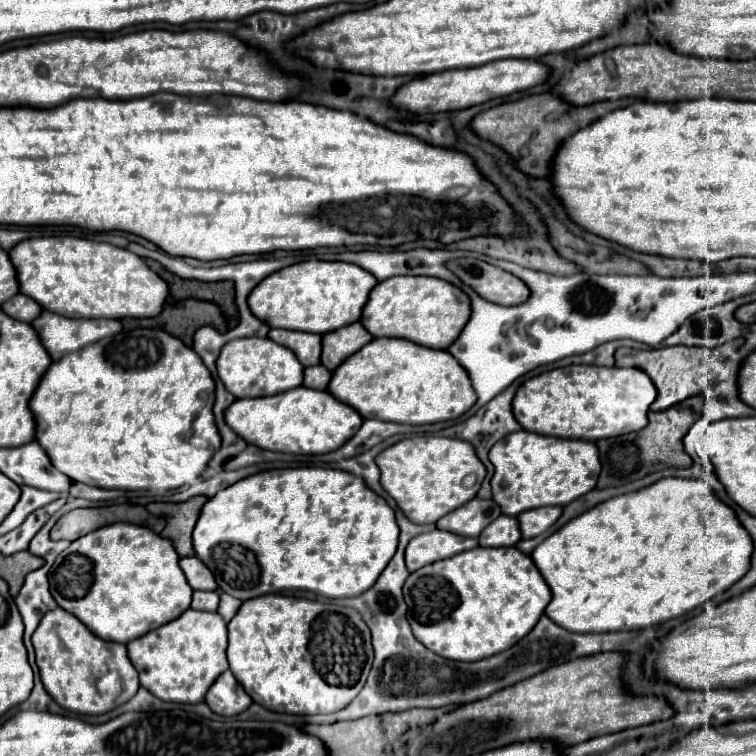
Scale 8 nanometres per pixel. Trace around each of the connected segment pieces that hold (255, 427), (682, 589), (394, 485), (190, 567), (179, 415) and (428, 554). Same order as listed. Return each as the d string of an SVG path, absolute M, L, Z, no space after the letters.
M296 387L272 397L236 399L224 411L226 425L246 443L268 451L284 451L298 455L318 455L342 447L362 425L356 409L330 397L328 391Z
M664 477L640 491L634 493L624 493L618 497L612 497L604 503L598 503L596 507L588 509L586 513L570 519L562 529L558 529L556 533L552 533L550 537L546 537L530 555L532 561L536 563L536 567L540 569L542 577L546 579L550 591L552 591L552 601L546 607L546 615L556 623L562 625L564 629L570 629L574 633L608 633L608 631L634 631L634 629L644 629L650 625L658 625L664 623L668 619L680 617L688 611L692 611L694 607L706 603L708 599L712 599L714 595L726 591L730 585L734 585L738 579L742 579L742 575L748 571L750 567L750 555L752 555L754 547L750 541L750 535L746 533L746 529L742 527L742 523L738 521L736 513L724 505L714 491L710 489L710 485L704 479L682 479L682 477Z
M414 437L398 441L376 457L380 483L384 491L398 503L406 517L414 523L436 523L446 513L462 507L476 497L486 467L478 461L474 447L450 437Z
M182 557L180 567L182 567L192 589L202 589L202 591L214 591L216 589L214 575L210 573L210 569L202 561L198 561L198 557Z
M134 329L128 333L122 331L122 333L116 333L102 341L90 343L74 353L64 355L62 359L54 361L46 369L46 373L42 375L34 395L30 399L30 411L34 413L34 419L36 419L36 441L46 451L46 455L50 457L54 467L60 469L72 481L100 487L100 489L122 489L122 491L146 491L146 489L168 491L168 489L178 489L182 485L194 483L200 477L200 473L206 469L210 457L216 453L216 449L220 445L220 435L218 435L218 429L214 423L212 405L214 405L214 379L212 379L210 371L202 365L202 359L198 357L198 353L194 353L194 349L184 347L184 343L180 339L172 337L170 333L166 333L162 329Z
M434 529L434 531L428 531L428 533L414 537L408 543L406 565L408 565L408 571L412 573L424 565L438 561L438 559L448 559L456 553L462 553L462 551L468 551L474 547L478 547L476 539L468 539L468 537L454 535L450 531Z

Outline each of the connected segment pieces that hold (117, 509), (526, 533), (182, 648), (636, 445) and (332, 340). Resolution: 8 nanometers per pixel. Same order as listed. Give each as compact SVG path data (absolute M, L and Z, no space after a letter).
M110 505L110 507L96 507L96 509L74 509L58 519L58 523L52 527L50 537L54 541L58 539L68 539L76 541L78 537L96 531L104 525L112 525L118 521L134 523L134 525L144 525L152 529L154 533L160 533L166 525L164 517L148 513L140 505Z
M542 507L542 509L530 509L526 513L518 515L518 525L522 531L522 537L536 537L542 535L562 513L562 507Z
M186 609L178 619L130 641L128 655L138 669L140 685L162 701L200 703L210 685L228 669L226 647L226 623L220 613Z
M694 403L694 407L682 405L680 409L672 407L672 409L666 409L666 411L660 411L660 413L650 411L648 413L650 421L640 433L630 433L630 435L622 435L622 437L614 437L614 439L600 439L596 443L598 449L600 449L600 459L602 459L602 473L600 473L600 479L598 479L598 487L604 489L604 487L626 485L630 481L646 477L652 471L662 469L662 463L664 465L674 465L674 467L688 467L690 457L684 453L682 439L688 433L690 425L698 417L698 415L694 415L694 411L698 411L696 403Z
M352 323L352 325L340 327L336 331L324 333L320 363L326 369L334 371L346 357L350 357L352 353L356 353L370 341L372 341L372 335L360 323Z

